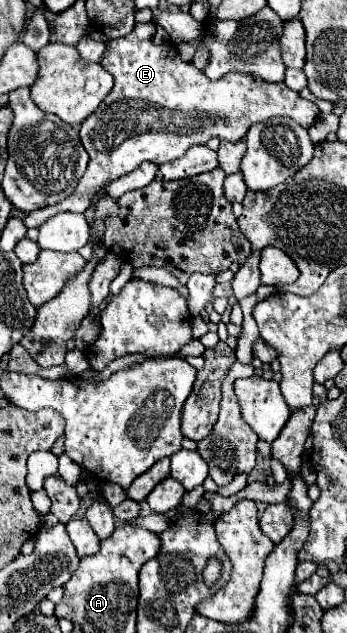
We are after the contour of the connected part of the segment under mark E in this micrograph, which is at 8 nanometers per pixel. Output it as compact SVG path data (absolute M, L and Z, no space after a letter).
M154 21L148 23L136 23L134 31L122 39L108 41L108 51L102 61L102 67L108 69L114 75L114 87L108 93L108 97L98 105L98 109L88 115L80 125L80 139L84 149L90 155L90 163L82 179L78 181L78 187L74 193L70 193L64 201L42 207L38 211L32 211L24 217L26 227L40 227L46 219L70 211L70 213L84 213L92 199L114 179L128 175L134 171L142 161L152 161L156 165L168 163L172 159L178 159L186 153L190 145L204 145L212 137L220 137L226 141L240 141L248 133L248 129L254 123L262 123L270 117L290 117L298 121L302 127L310 129L320 115L318 107L312 101L302 99L296 91L286 87L286 83L266 83L262 79L254 79L246 73L228 73L218 81L210 81L204 71L196 69L192 63L186 63L180 59L178 47L172 41L154 43Z

